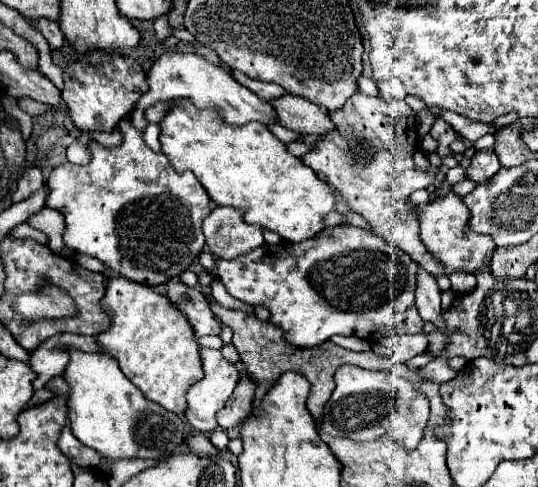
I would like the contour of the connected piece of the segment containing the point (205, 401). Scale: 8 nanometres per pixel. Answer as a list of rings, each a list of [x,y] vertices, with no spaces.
[[[201,347],[201,359],[203,359],[203,371],[205,371],[205,377],[195,383],[189,391],[187,391],[187,409],[185,409],[185,419],[201,433],[209,433],[213,429],[217,429],[217,411],[225,405],[225,401],[231,397],[237,385],[240,372],[235,364],[229,363],[221,351],[215,351],[215,349],[203,349]]]

